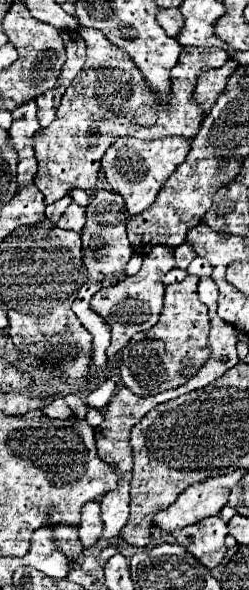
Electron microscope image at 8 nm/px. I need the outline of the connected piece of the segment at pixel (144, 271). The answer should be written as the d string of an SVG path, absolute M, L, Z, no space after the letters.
M159 245L147 257L143 257L143 265L141 265L137 275L133 275L129 279L123 279L121 283L117 283L117 285L113 285L109 289L101 289L91 299L91 309L95 313L99 313L109 323L111 333L113 333L111 345L107 349L109 359L113 359L129 343L129 339L137 331L147 331L159 321L159 315L161 315L161 309L163 309L163 293L165 293L163 275L167 271L171 271L173 267L175 267L173 249Z

